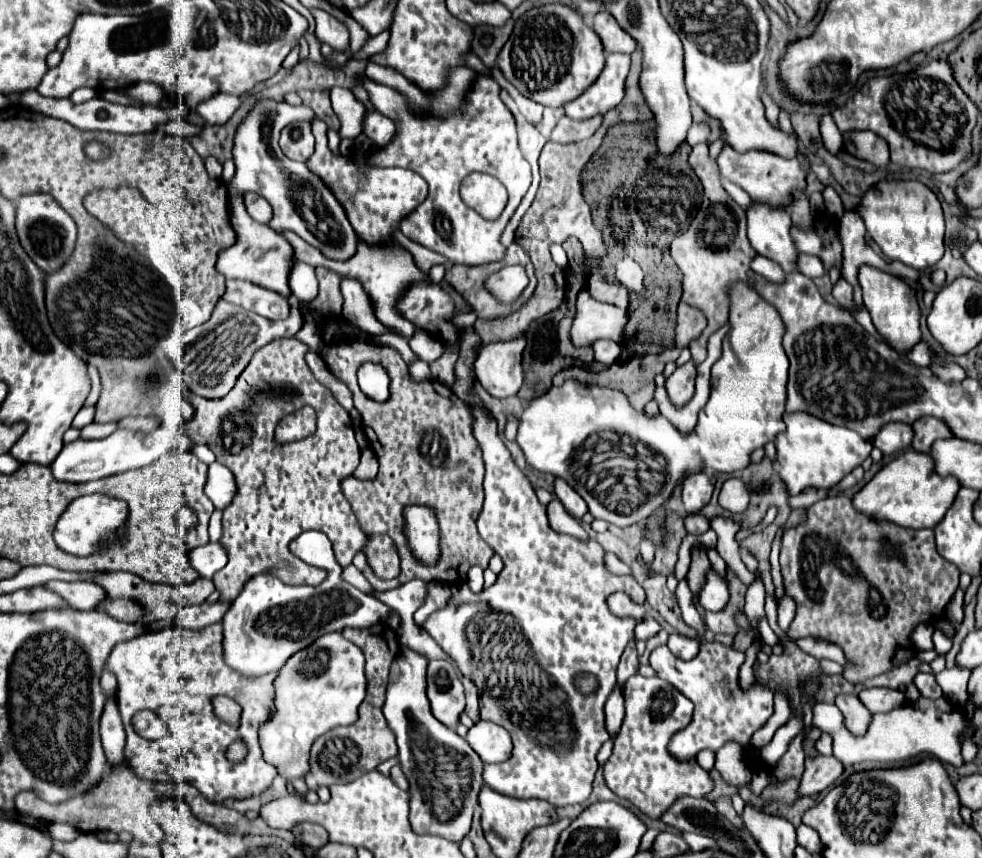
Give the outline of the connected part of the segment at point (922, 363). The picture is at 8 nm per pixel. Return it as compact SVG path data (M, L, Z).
M920 341L914 348L907 352L906 357L918 367L930 367L932 365L932 350L924 341Z

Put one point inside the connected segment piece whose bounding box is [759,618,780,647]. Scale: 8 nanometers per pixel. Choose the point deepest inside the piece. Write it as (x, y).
(769, 637)

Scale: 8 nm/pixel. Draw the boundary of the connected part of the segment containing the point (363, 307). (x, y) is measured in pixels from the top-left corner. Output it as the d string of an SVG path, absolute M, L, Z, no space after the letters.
M348 277L342 279L342 297L344 297L342 317L348 323L360 327L360 331L364 331L372 337L378 337L378 335L384 335L384 333L398 335L392 329L386 329L386 325L382 325L378 321L378 317L374 317L374 307L370 305L366 291L356 281L350 281Z

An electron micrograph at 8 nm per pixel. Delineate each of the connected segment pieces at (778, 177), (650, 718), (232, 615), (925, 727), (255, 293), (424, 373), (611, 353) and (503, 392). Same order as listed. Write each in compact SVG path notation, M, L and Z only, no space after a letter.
M720 129L720 141L724 143L720 155L716 157L716 163L720 167L720 175L724 179L740 185L752 199L766 201L766 203L772 203L772 205L780 205L780 203L786 203L790 199L794 189L806 187L806 181L804 181L806 173L802 171L800 161L796 157L786 159L786 157L778 157L776 153L766 153L766 151L760 151L760 149L738 153L738 151L734 151L734 147L728 145L724 129Z
M658 675L630 677L624 685L624 701L626 717L614 741L612 755L604 765L604 781L608 789L652 819L658 819L660 813L682 795L704 797L712 789L708 773L696 761L680 763L666 751L670 737L690 723L692 703Z
M254 575L242 589L242 593L232 601L230 609L226 611L222 625L224 625L224 657L226 663L242 673L244 677L262 677L266 673L278 671L288 657L292 657L294 653L306 649L308 645L312 645L318 637L322 637L324 633L332 633L332 631L340 631L344 627L370 627L378 621L386 621L390 607L384 605L380 599L376 597L350 597L348 603L334 603L334 585L324 581L316 587L288 587L282 581L278 581L272 575Z
M920 697L916 701L906 701L902 707L896 707L888 713L874 713L872 723L864 737L854 737L844 729L842 713L836 705L816 703L812 707L814 719L812 723L822 729L822 733L830 733L834 739L834 757L842 761L842 765L862 763L862 761L902 761L916 757L920 753L930 753L932 757L962 765L960 755L960 733L966 723L966 715L960 713L950 701L946 699L926 699Z
M228 279L226 291L222 295L232 305L238 305L246 311L258 313L266 319L284 319L288 317L288 301L284 295L274 293L272 289L262 289L250 281Z
M416 361L410 365L410 375L414 381L422 381L422 379L430 379L430 369L428 363L424 361Z
M600 339L600 341L594 341L592 343L592 349L594 349L594 359L602 365L612 365L618 357L620 357L620 351L622 351L622 345L616 343L616 341L608 341L608 339Z
M524 337L504 343L488 343L474 361L476 379L496 399L516 395L522 385L522 349Z

